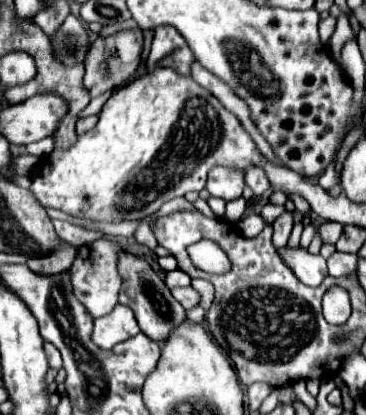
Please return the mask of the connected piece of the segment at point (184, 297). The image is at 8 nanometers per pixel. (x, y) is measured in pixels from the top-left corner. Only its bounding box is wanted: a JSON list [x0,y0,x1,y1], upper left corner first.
[172,287,200,311]

